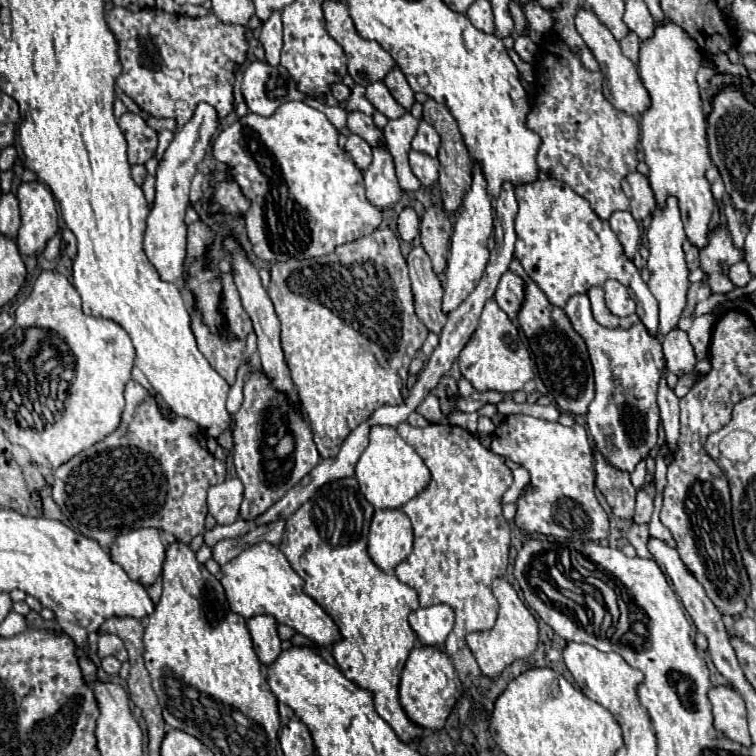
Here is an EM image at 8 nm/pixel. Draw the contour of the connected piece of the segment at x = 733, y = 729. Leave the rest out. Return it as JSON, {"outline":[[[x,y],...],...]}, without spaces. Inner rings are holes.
{"outline":[[[711,687],[709,701],[713,705],[715,729],[721,731],[727,739],[751,747],[749,727],[745,719],[745,701],[731,687]]]}

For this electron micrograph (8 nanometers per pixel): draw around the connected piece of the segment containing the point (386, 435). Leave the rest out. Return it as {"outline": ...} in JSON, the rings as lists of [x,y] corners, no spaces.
{"outline":[[[373,425],[369,431],[369,445],[361,453],[355,465],[355,477],[359,481],[359,489],[363,497],[375,509],[399,509],[409,499],[413,499],[419,491],[429,483],[429,469],[423,459],[415,453],[411,445],[407,445],[395,427],[389,425]]]}

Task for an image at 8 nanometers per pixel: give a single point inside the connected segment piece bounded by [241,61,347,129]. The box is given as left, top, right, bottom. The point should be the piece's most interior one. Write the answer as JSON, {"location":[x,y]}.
{"location":[265,87]}

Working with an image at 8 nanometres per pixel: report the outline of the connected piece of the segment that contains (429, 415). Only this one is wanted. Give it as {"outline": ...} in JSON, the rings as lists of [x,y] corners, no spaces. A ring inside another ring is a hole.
{"outline":[[[429,393],[429,395],[423,399],[423,403],[417,407],[417,413],[423,415],[429,423],[439,423],[439,421],[445,417],[443,411],[441,411],[439,399],[437,399],[433,393]]]}

